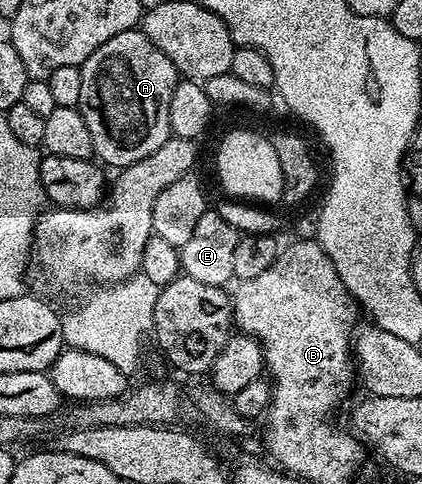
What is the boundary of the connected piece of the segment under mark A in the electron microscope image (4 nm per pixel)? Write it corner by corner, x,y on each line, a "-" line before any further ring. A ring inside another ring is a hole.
134,30
115,34
111,42
103,42
103,46
99,46
99,50
95,50
95,54
91,54
91,58
87,58
85,63
80,65
80,70
83,94
79,111
87,122
87,130
91,130
93,151
102,165
110,164
113,170
126,168
147,158
147,154
155,154
155,150
159,150
159,146
169,140
169,107
179,74
171,58
167,58
163,50
156,48
144,32

